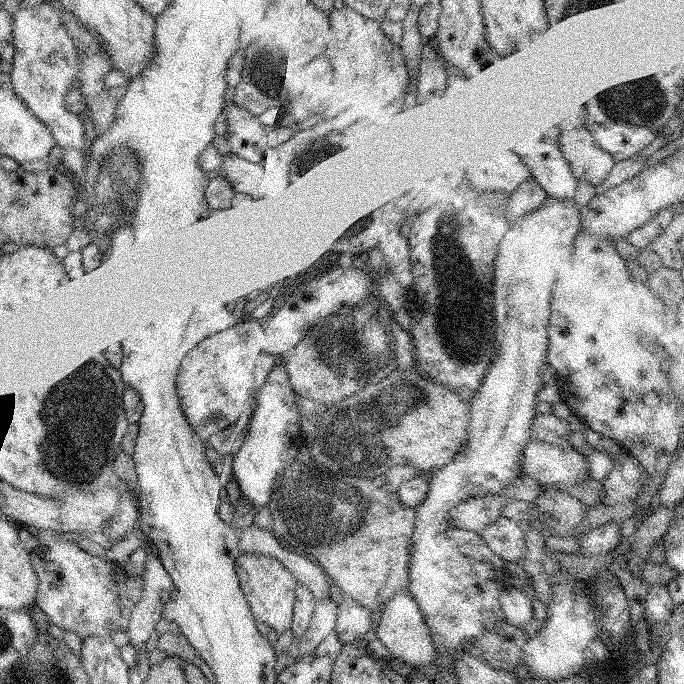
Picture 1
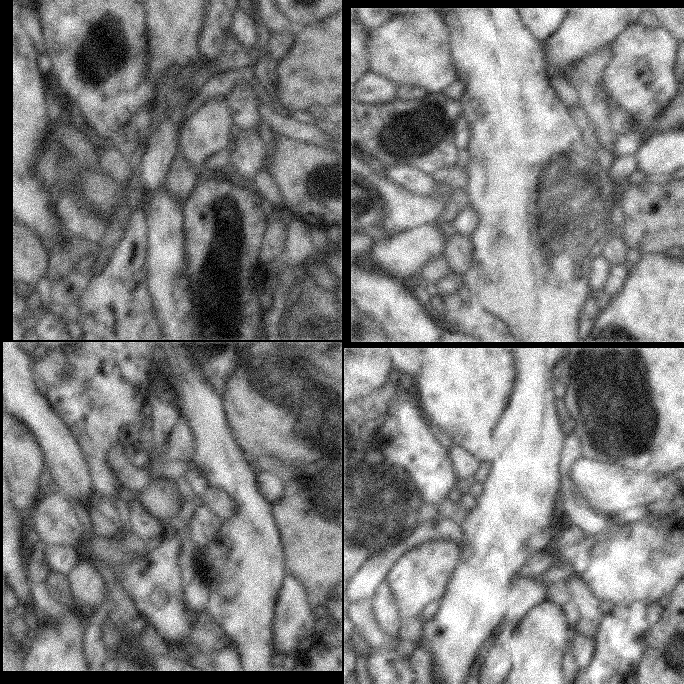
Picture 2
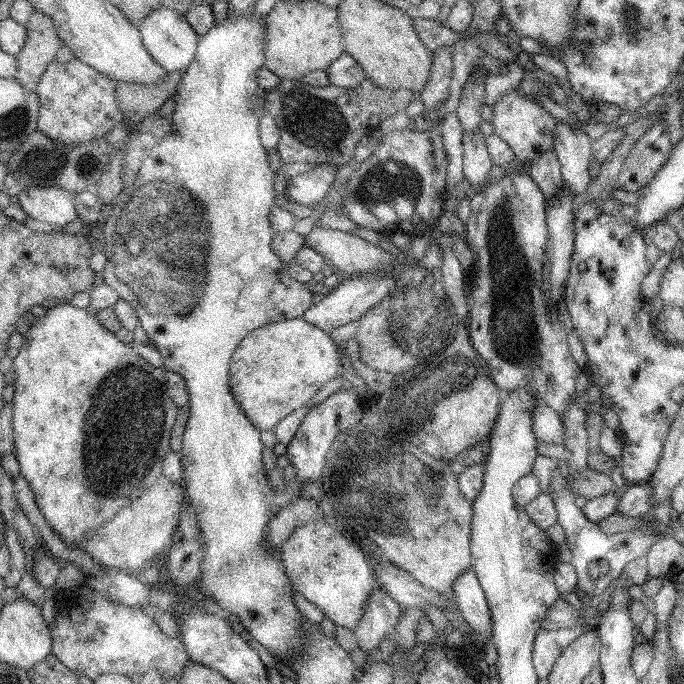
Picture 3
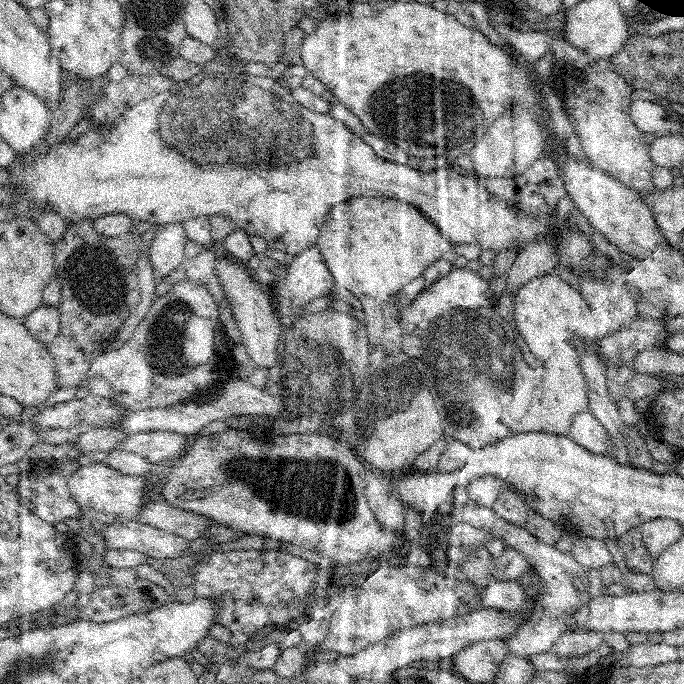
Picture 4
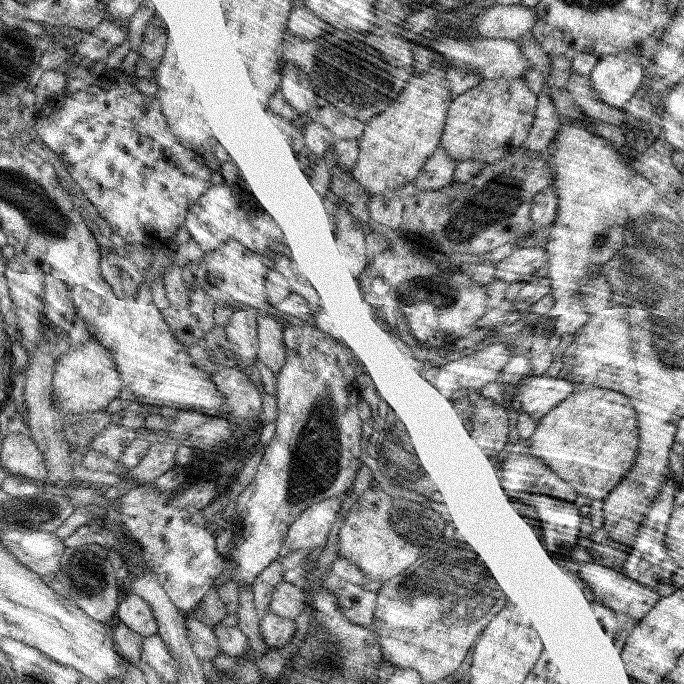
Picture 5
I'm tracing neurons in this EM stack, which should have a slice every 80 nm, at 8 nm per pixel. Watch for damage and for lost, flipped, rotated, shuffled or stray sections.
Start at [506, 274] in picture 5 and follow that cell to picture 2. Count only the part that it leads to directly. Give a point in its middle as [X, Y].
[412, 179]

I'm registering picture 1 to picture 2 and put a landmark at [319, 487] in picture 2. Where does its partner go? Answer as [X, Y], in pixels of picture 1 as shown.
[359, 497]

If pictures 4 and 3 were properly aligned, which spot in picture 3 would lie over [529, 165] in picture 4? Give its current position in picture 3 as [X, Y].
[167, 549]

